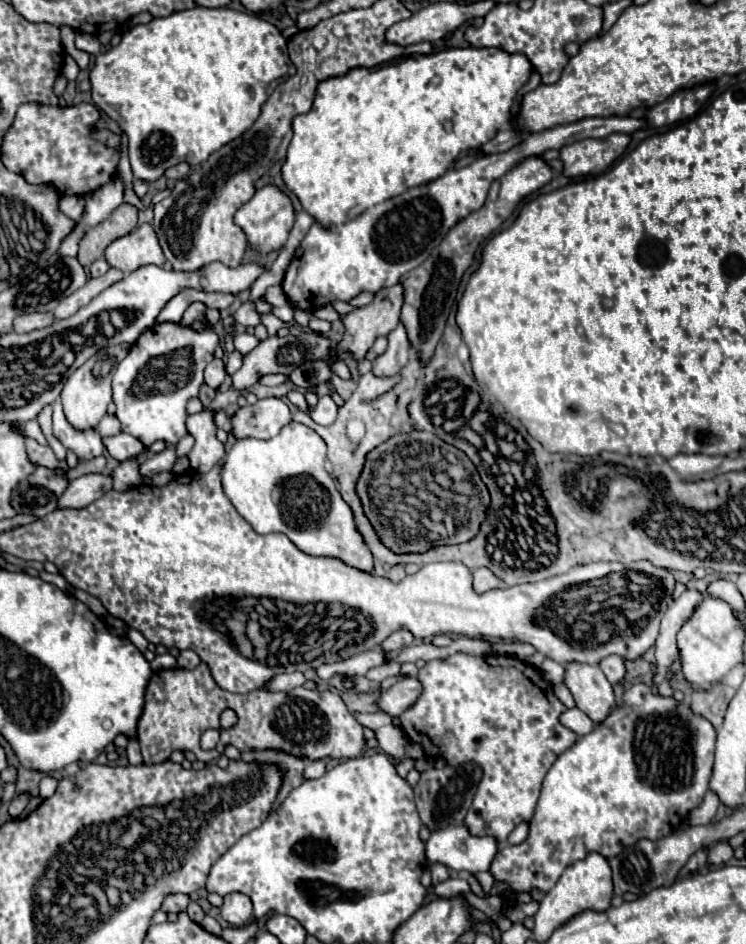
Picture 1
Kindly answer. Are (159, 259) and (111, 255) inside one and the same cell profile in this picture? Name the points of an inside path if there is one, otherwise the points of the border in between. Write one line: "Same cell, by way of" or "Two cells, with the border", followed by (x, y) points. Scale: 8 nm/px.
Same cell, by way of (135, 250)

